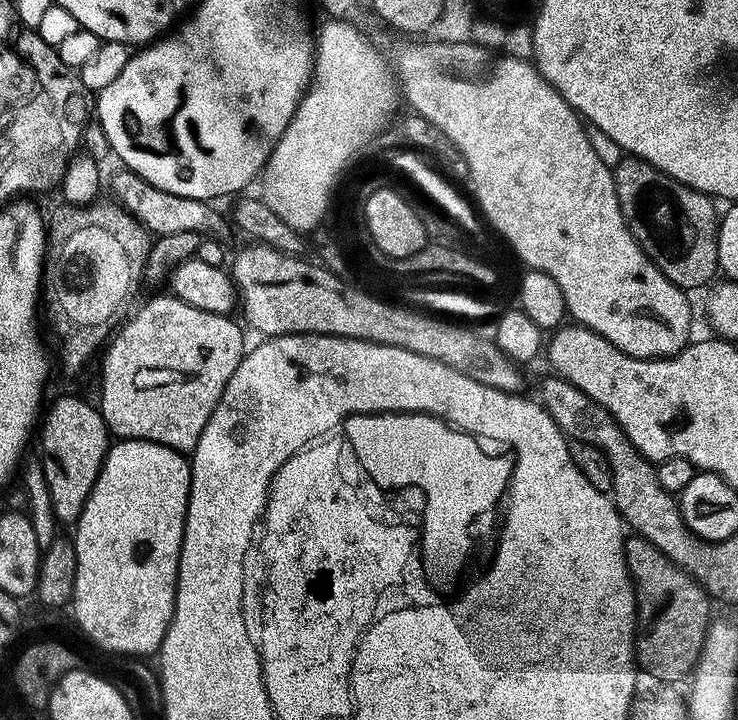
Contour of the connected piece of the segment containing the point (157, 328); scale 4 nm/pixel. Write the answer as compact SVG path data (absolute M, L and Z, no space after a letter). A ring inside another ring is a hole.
M173 294L156 296L138 308L115 329L103 349L100 413L113 437L149 440L170 446L175 452L191 454L198 446L198 438L202 438L202 430L206 430L206 422L210 422L210 414L214 414L214 406L218 406L218 398L222 398L222 390L226 390L226 382L230 382L242 362L245 329L239 323L236 325L231 315L207 313Z

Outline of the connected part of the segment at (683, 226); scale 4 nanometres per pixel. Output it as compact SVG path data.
M625 155L621 158L614 167L612 177L614 178L614 186L616 187L616 193L618 194L618 206L622 210L624 221L630 230L630 234L640 243L640 248L645 252L645 254L647 254L652 261L656 263L658 270L662 270L664 277L666 277L670 283L677 284L678 287L685 290L700 288L703 284L708 283L708 285L711 285L713 281L717 279L715 276L718 276L718 269L720 267L720 263L718 262L718 230L720 229L720 221L718 219L718 208L716 212L715 206L712 205L715 204L713 197L709 196L706 192L699 192L698 189L692 188L688 184L678 182L673 176L668 176L662 170L658 170L650 162L639 160L637 156Z

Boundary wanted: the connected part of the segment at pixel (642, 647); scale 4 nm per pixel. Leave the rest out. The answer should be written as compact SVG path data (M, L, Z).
M629 535L624 542L624 557L636 590L637 665L664 684L691 677L708 633L708 593L645 536Z

